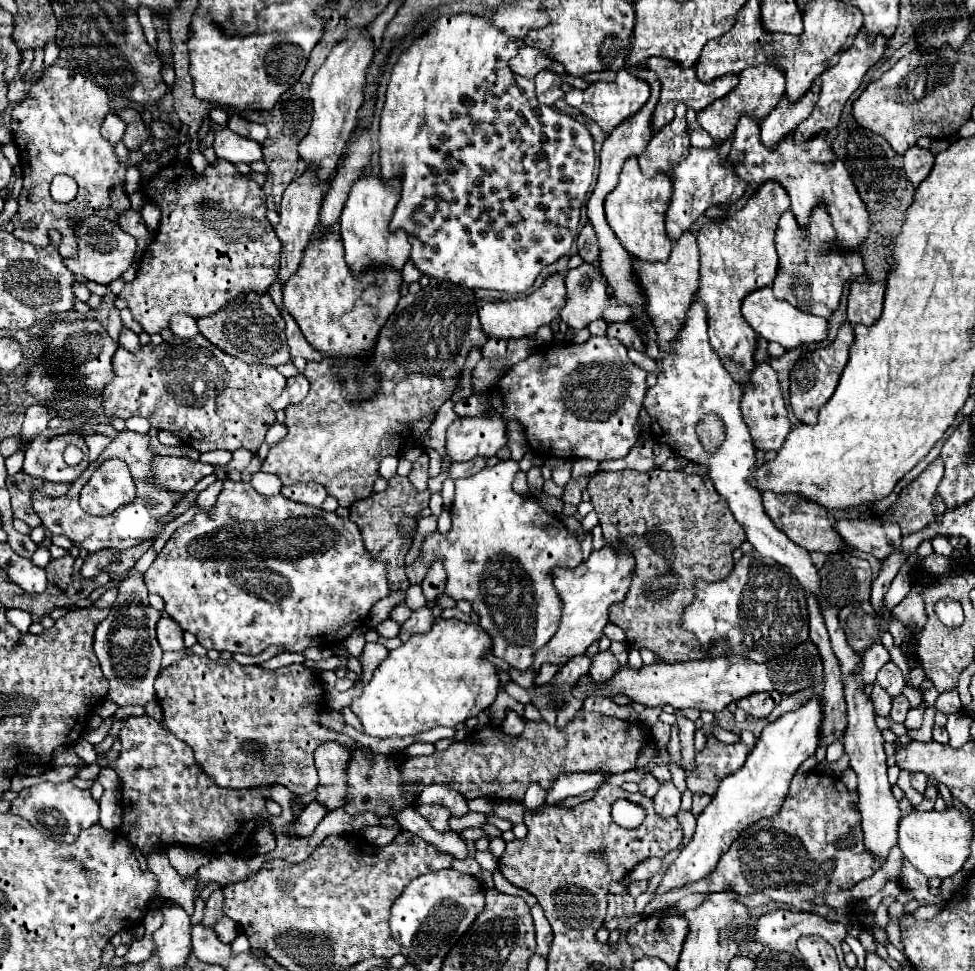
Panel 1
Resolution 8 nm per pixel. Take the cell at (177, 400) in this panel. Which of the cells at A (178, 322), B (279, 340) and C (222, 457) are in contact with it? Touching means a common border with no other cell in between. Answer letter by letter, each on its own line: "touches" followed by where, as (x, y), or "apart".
A: touches (185, 337)
B: touches (233, 356)
C: touches (217, 449)

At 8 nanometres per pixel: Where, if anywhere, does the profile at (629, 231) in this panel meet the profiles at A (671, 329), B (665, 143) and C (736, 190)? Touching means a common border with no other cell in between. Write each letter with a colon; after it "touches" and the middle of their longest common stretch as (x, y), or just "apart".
A: touches (655, 261)
B: touches (654, 174)
C: touches (666, 212)

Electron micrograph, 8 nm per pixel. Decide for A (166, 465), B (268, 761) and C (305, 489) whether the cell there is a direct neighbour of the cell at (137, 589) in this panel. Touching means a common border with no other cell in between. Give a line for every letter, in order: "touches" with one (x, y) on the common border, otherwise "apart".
A: apart
B: touches (154, 686)
C: apart

